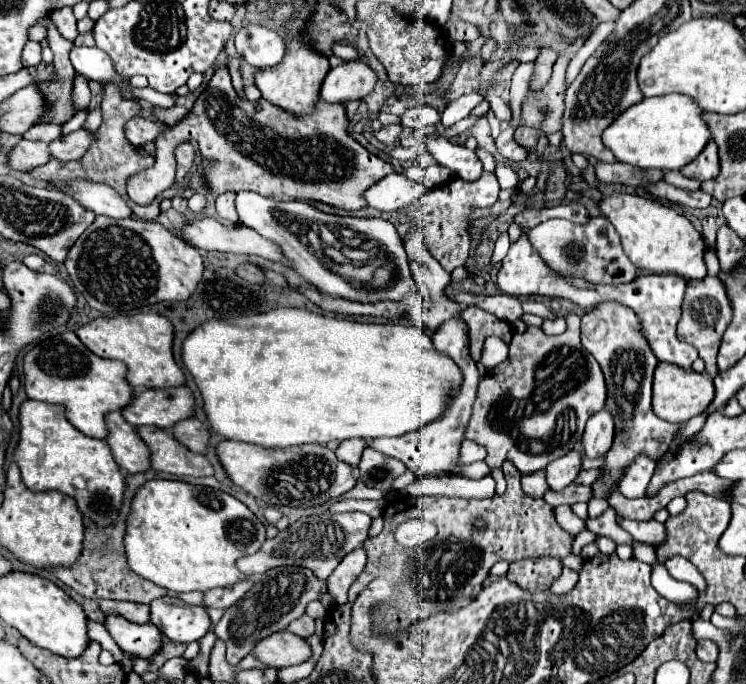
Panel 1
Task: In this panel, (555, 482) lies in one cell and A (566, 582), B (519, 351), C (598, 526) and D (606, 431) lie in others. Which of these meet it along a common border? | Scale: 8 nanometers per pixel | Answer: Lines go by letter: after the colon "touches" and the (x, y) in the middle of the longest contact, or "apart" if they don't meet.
A: apart
B: touches (561, 456)
C: apart
D: touches (583, 451)

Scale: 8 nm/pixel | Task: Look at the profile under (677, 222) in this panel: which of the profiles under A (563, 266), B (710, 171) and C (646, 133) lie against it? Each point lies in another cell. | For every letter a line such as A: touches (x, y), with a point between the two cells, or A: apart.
A: touches (621, 243)
B: apart
C: apart

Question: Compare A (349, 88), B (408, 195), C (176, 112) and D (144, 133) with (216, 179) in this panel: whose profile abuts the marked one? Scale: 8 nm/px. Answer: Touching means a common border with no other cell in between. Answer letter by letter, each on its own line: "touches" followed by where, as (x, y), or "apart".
A: touches (332, 102)
B: touches (374, 184)
C: touches (181, 120)
D: touches (160, 135)

